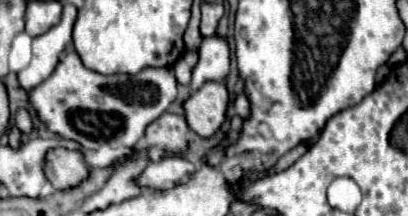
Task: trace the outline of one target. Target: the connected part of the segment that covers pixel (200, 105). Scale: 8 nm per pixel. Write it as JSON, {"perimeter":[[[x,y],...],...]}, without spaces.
{"perimeter":[[[205,82],[187,102],[187,124],[199,136],[213,136],[225,122],[229,92],[223,82]]]}

